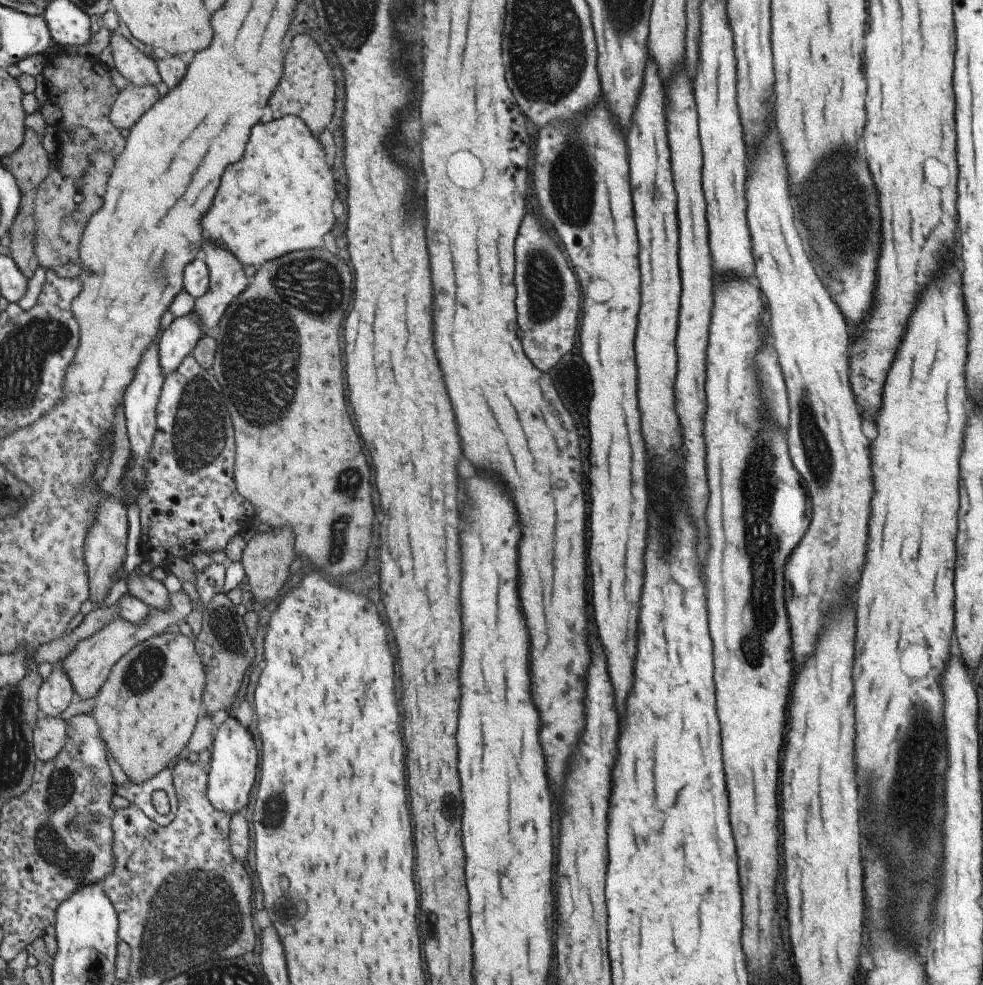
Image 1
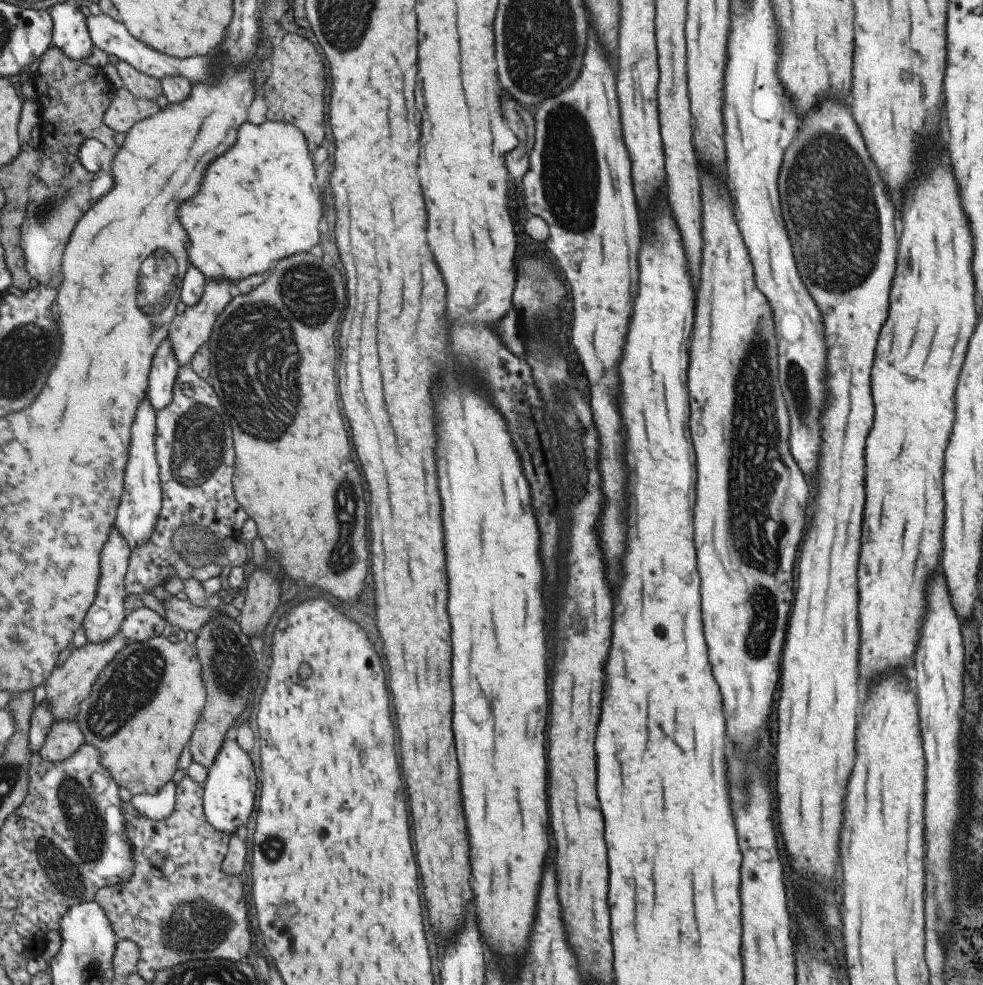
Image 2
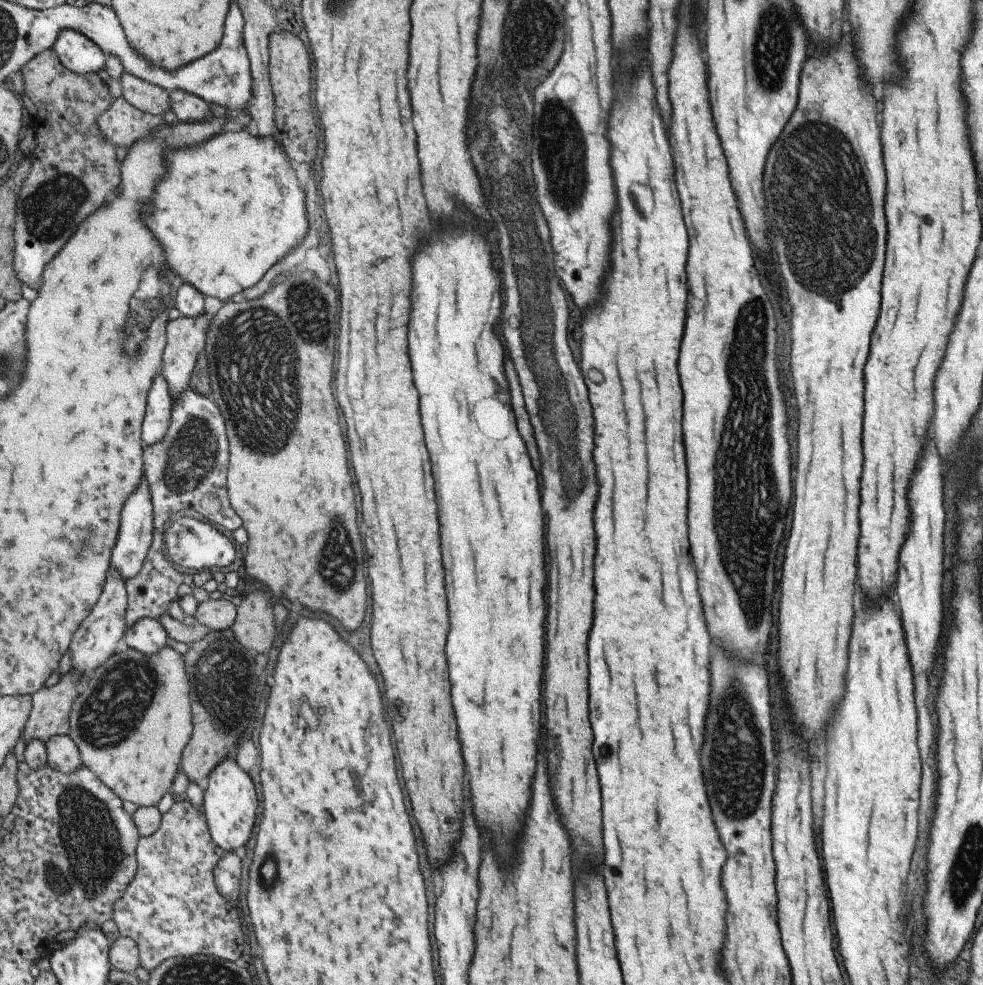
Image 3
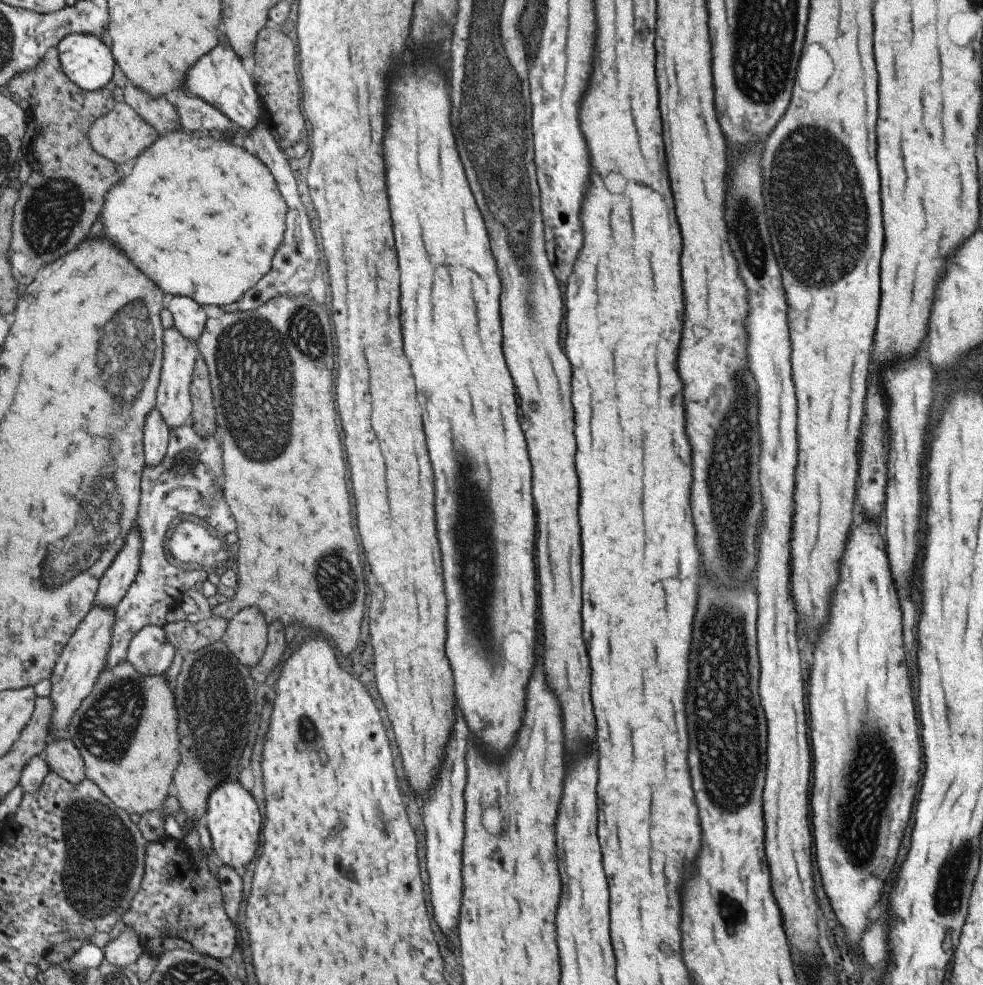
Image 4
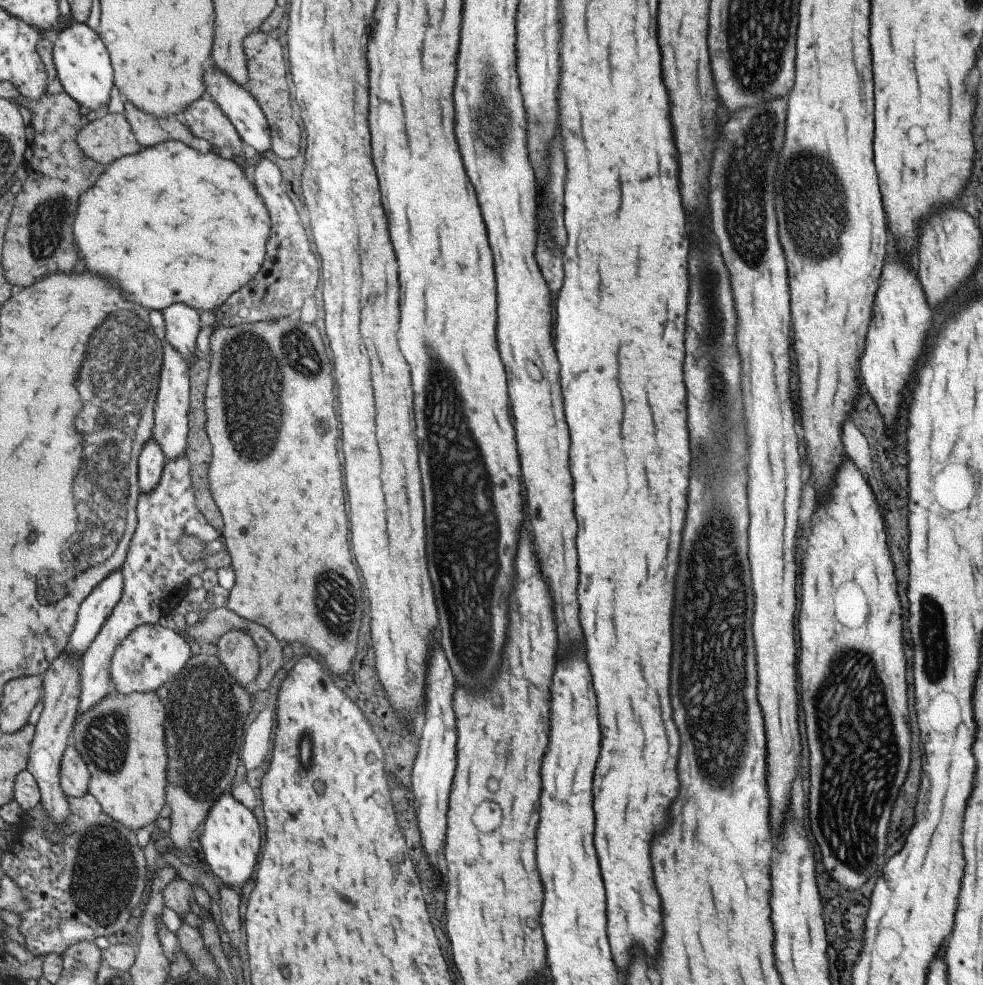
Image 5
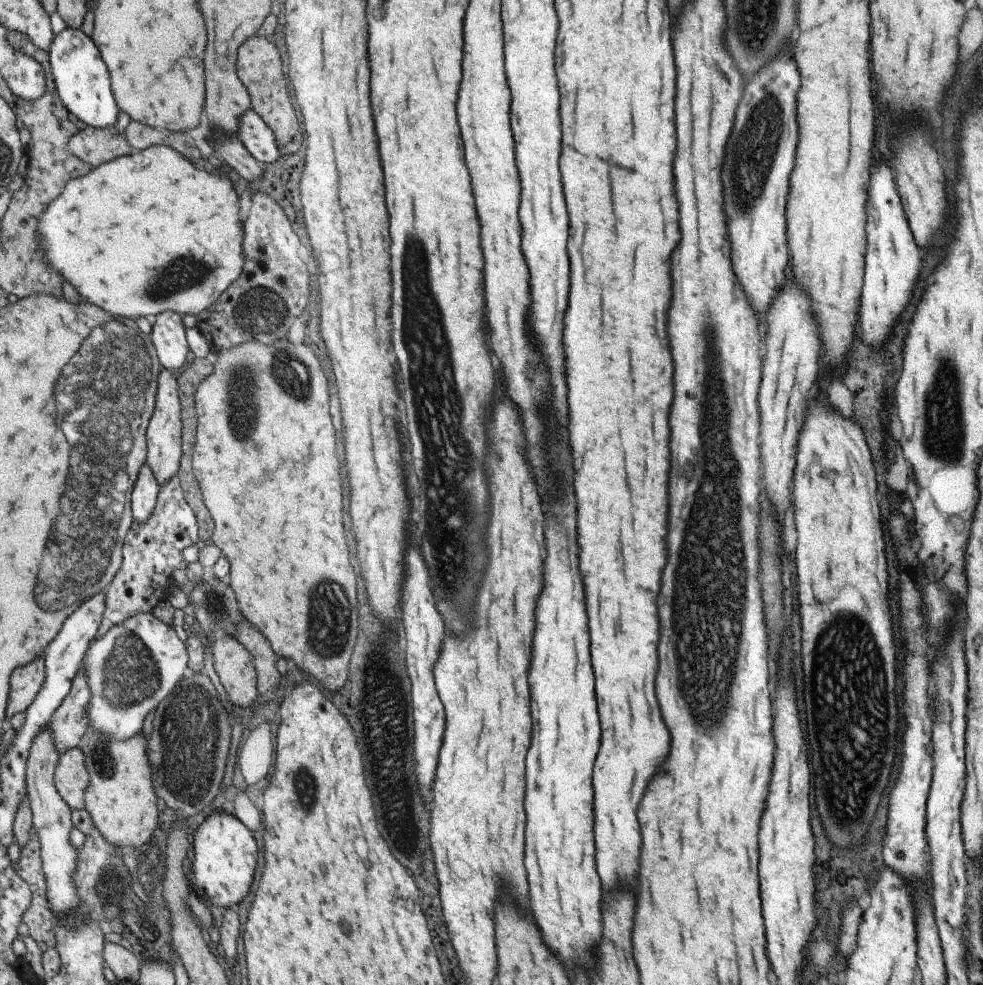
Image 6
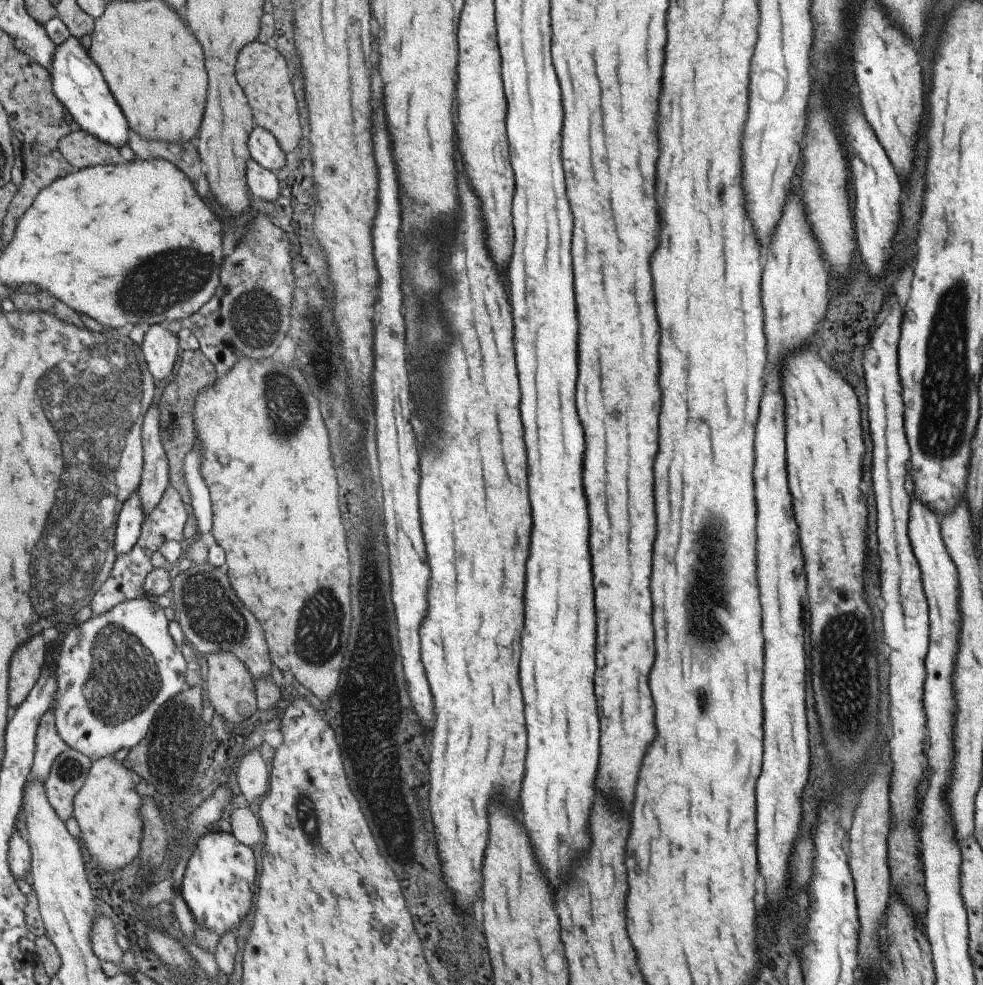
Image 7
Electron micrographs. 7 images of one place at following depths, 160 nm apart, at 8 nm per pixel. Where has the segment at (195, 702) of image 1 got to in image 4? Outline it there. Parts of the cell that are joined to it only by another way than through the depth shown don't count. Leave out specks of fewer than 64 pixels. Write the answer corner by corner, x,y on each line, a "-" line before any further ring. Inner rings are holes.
123,661
114,667
103,669
94,691
83,701
73,715
69,738
82,752
86,764
86,778
94,780
111,797
119,808
141,816
149,811
159,811
171,793
173,776
182,763
179,714
175,706
176,692
165,675
146,675
131,661

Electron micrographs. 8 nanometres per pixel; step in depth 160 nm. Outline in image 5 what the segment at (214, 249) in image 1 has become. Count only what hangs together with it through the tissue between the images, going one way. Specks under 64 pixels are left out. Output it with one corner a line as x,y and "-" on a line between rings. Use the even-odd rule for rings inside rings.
167,339
164,343
164,365
162,366
162,379
159,385
159,398
157,399
156,423
154,436
163,447
166,459
179,458
187,454
188,435
190,434
190,408
191,388
189,388
189,367
192,364
172,342

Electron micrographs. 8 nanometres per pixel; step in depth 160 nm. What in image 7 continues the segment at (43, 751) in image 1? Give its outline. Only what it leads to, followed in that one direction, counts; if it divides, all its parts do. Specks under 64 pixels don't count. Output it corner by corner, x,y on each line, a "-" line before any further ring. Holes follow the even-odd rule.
69,749
56,760
45,781
51,804
65,821
74,816
74,800
87,782
92,758
79,749

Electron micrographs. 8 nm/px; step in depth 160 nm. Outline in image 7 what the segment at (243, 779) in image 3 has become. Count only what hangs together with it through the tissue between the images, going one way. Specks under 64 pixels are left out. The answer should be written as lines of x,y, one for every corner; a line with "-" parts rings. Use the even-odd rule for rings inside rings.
205,832
196,842
196,849
189,858
182,878
180,893
185,900
197,924
221,936
225,931
234,930
239,926
237,922
249,910
251,896
255,888
255,864
251,847
239,842
231,832

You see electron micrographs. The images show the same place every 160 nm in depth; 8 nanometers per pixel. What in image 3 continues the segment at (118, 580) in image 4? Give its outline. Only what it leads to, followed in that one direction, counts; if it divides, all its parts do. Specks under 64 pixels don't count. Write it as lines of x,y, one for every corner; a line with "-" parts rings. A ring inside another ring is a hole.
144,475
139,488
135,490
135,494
131,496
130,500
127,500
127,504
123,508
118,543
115,544
114,555
112,556
111,568
119,570
125,582
139,575
153,545
155,531
153,504
151,488
149,488
149,482

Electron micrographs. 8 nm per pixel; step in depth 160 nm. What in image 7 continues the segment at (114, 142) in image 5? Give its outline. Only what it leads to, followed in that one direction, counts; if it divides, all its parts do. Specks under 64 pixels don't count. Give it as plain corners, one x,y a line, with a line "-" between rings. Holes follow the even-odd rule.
83,129
63,137
60,143
63,156
78,170
95,165
119,165
120,148
102,141

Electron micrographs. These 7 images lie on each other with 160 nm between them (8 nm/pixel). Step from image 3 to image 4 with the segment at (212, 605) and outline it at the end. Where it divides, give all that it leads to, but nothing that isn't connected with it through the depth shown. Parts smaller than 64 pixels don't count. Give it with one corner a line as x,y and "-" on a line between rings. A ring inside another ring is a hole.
305,293
297,296
279,295
263,303
252,311
233,311
222,313
217,319
208,318
204,321
202,335
198,338
201,358
206,361
209,369
210,387
213,392
214,408
219,408
219,428
217,434
223,436
222,460
224,480
221,482
222,494
232,517
237,522
237,580
239,581
235,598
224,603
217,603
210,608
211,615
220,616
228,621
243,607
257,606
267,612
267,622
279,620
281,624
303,622
313,628
327,628
339,632
339,648
347,654
357,638
357,630
361,626
363,606
365,606
365,582
363,568
359,562
359,546
355,540
355,532
351,526
351,504
345,484
345,464
343,464
343,448
335,420
335,406
331,394
331,376
333,376
333,354
335,354
335,338
331,336
331,326
325,310
317,306

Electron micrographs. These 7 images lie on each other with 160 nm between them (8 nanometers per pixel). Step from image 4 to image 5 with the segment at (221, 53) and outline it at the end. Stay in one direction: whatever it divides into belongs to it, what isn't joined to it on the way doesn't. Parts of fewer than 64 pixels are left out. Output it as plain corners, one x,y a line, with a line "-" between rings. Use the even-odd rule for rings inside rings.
209,68
207,76
203,76
203,84
209,98
221,109
221,112
231,121
241,141
251,145
258,154
265,155
270,148
270,128
265,113
258,101
247,88
236,83
230,76
223,74
217,68

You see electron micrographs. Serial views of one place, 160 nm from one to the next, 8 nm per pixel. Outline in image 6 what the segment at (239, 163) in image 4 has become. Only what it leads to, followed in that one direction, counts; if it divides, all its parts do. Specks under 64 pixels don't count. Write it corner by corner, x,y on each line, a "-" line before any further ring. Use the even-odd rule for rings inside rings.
157,145
142,151
138,154
123,155
115,160
106,162
94,169
87,175
73,180
66,184
65,192
43,213
38,225
38,237
42,242
42,247
49,252
48,261
71,284
77,286
77,290
91,302
99,304
101,308
107,308
115,316
124,319
136,319
144,316
153,320
162,312
175,311
183,316
193,314
200,315
205,309
209,309
225,292
231,283
237,281
243,274
244,252
243,238
244,232
241,230
241,220
237,216
239,212
239,202
237,194
231,186
231,180
227,176
221,176
215,170
211,170
207,165
204,169
199,169
189,158
185,158
181,152
175,148
165,145

